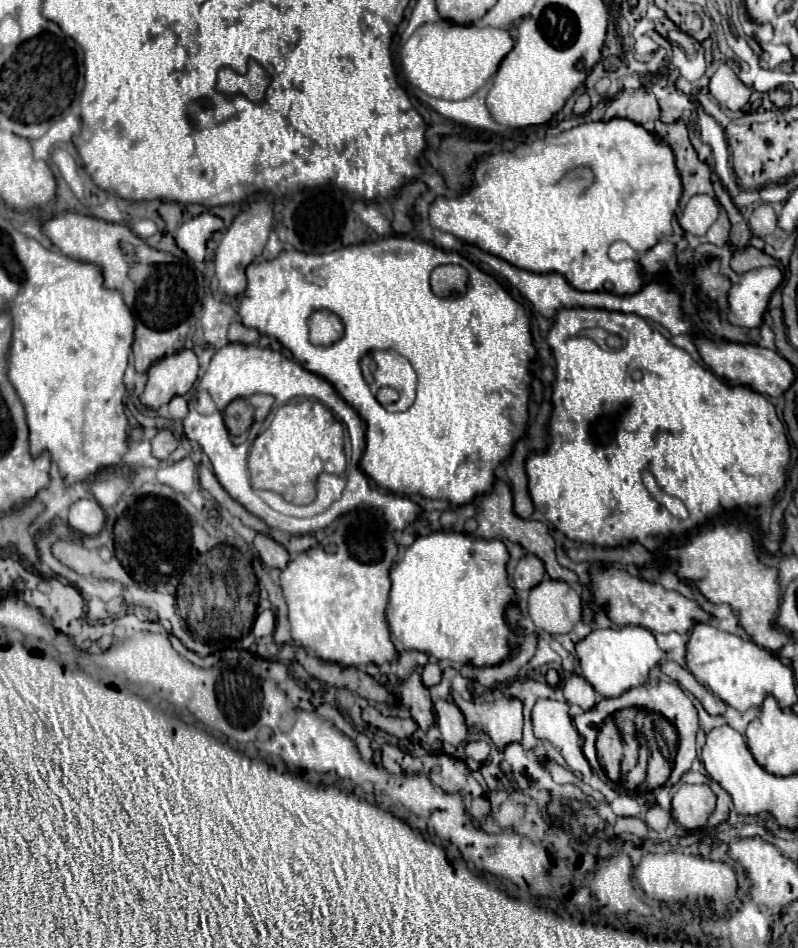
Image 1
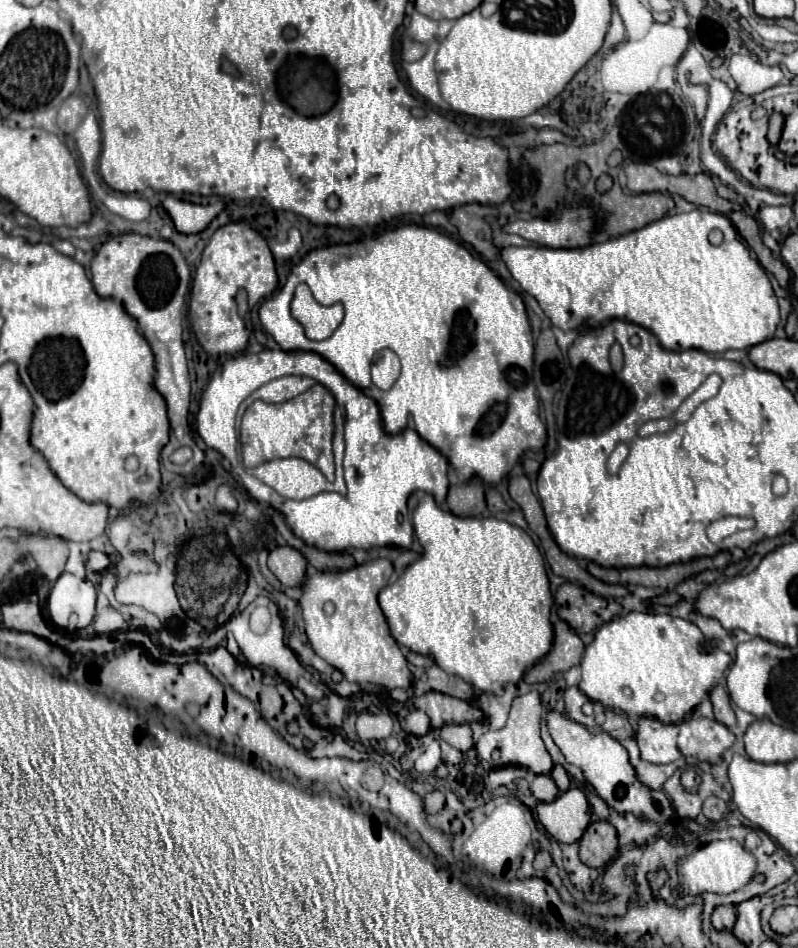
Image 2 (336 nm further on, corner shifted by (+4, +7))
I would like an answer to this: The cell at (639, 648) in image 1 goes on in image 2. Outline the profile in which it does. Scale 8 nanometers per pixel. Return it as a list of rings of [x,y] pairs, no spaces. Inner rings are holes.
[[[627,613],[605,623],[597,633],[593,643],[585,649],[581,661],[581,681],[579,689],[591,699],[605,707],[621,709],[629,717],[657,717],[663,723],[679,723],[707,697],[709,689],[719,681],[729,665],[729,655],[719,651],[713,641],[707,641],[703,633],[689,621],[671,615],[649,615],[649,613]],[[623,689],[631,689],[631,697]]]

